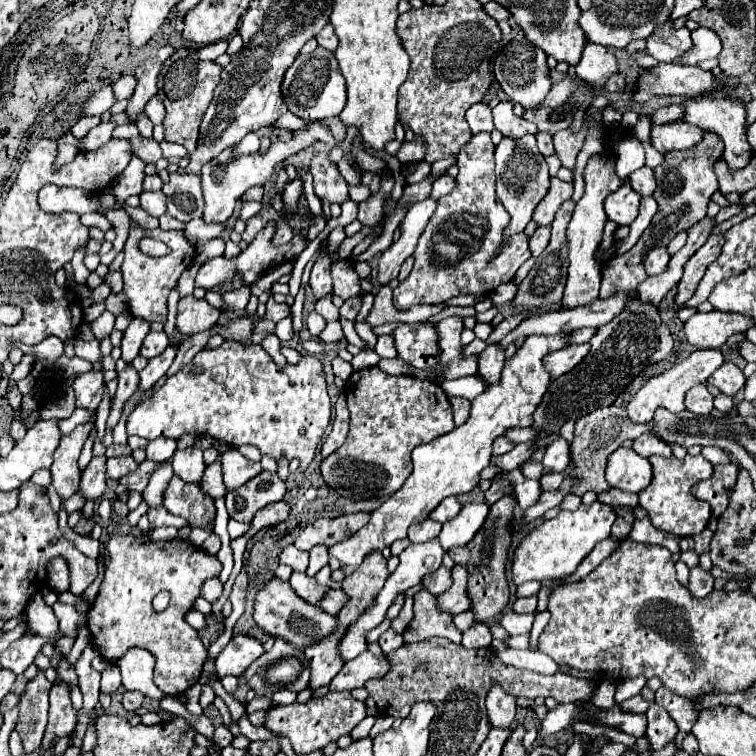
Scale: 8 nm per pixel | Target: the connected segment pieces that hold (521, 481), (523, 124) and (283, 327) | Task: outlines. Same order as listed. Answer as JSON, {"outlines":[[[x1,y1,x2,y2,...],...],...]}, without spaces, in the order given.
{"outlines":[[[512,470,510,472,510,480,514,482,514,488,516,488,516,500,518,500,518,506,520,508,528,508,532,504,538,502,538,496,540,496,540,482,538,480,528,480,522,476,520,470]],[[510,100,500,102,496,108,492,108,492,114,494,114,496,130,500,130,502,136,508,136,508,138,518,140,524,134,536,134,536,124,526,122,524,118,518,118,512,112,512,102]],[[291,315,276,324,275,334,281,342,289,341,293,337,294,330,292,327]]]}

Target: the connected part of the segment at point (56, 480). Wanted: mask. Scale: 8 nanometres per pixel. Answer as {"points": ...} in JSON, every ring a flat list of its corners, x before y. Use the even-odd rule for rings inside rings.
{"points":[[90,418,84,424,78,424,74,432,62,434,60,448,54,452,52,462,52,484,56,486,56,492,62,500,68,500,80,486,80,470,78,470,78,456,80,450,94,428,94,418]]}

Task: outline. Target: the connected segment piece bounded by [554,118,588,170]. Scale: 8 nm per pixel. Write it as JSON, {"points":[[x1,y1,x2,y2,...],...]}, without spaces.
{"points":[[588,118,582,126,582,130,578,134,572,134,570,130,560,130,554,136,554,146,556,146,556,156,562,160,562,166,574,170,574,162,576,162,576,154,582,148,582,142,586,138,586,130,588,130]]}

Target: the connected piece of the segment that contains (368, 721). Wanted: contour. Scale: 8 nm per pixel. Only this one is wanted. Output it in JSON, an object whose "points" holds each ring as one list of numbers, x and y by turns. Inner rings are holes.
{"points":[[368,716,368,718,364,718,354,730,352,730,352,738,354,740,360,740,360,738,364,738,364,736,368,736,368,732,370,732,370,728,374,726,374,722,376,722,376,718,374,716]]}

